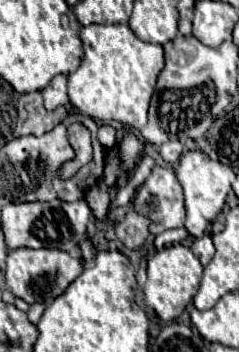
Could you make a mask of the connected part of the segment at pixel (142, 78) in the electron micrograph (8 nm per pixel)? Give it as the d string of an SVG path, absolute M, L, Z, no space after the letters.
M88 25L80 29L80 39L84 43L84 59L80 67L68 75L68 97L72 105L84 113L94 117L94 121L120 121L136 131L140 131L146 125L146 113L148 113L150 97L156 85L156 77L164 67L164 55L162 47L154 43L140 41L128 25Z

